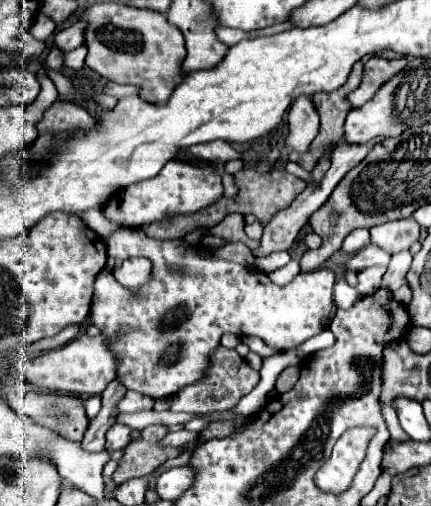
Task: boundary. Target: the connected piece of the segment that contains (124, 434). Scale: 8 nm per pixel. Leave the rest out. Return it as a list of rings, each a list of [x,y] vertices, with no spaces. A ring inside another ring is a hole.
[[[115,424],[107,432],[107,450],[123,450],[131,442],[131,434],[135,430],[125,426],[125,424]]]

